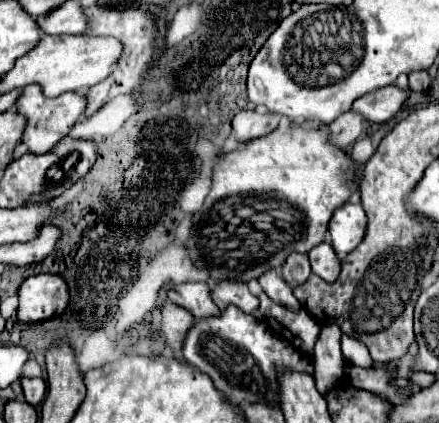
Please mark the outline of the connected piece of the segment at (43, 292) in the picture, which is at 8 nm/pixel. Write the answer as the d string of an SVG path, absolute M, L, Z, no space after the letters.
M41 273L27 277L19 287L17 317L23 323L39 323L61 315L69 305L69 287L63 277Z

